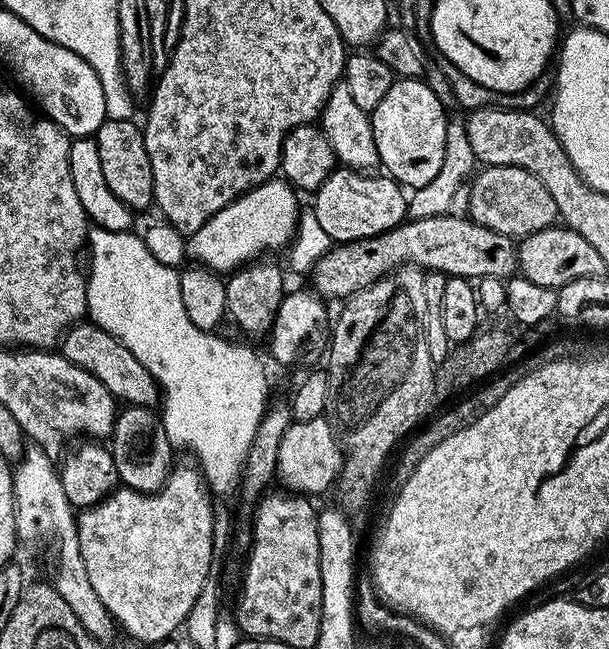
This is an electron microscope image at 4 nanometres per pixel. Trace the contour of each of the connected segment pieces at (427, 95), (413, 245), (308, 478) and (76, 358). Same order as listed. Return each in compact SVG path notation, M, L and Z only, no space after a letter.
M396 78L384 91L382 102L371 109L374 146L378 146L383 171L408 190L420 189L433 181L446 152L448 117L436 92L420 78Z
M452 215L409 219L389 232L368 236L365 240L337 243L312 268L311 287L325 301L343 302L358 290L405 266L415 266L429 273L441 272L446 277L467 276L473 282L482 276L507 281L517 275L518 244L513 237L498 234L463 215Z
M323 415L309 421L295 421L290 424L278 447L275 475L292 494L303 494L316 498L319 492L337 483L340 467L344 465L344 454L339 439Z
M73 324L62 337L62 354L70 362L74 362L74 366L94 374L94 378L98 378L98 382L102 382L102 386L106 386L106 390L110 390L110 394L125 405L151 409L155 400L157 403L161 399L160 385L144 369L142 362L138 362L138 358L134 358L134 354L130 354L130 350L126 350L122 342L118 342L97 324Z

